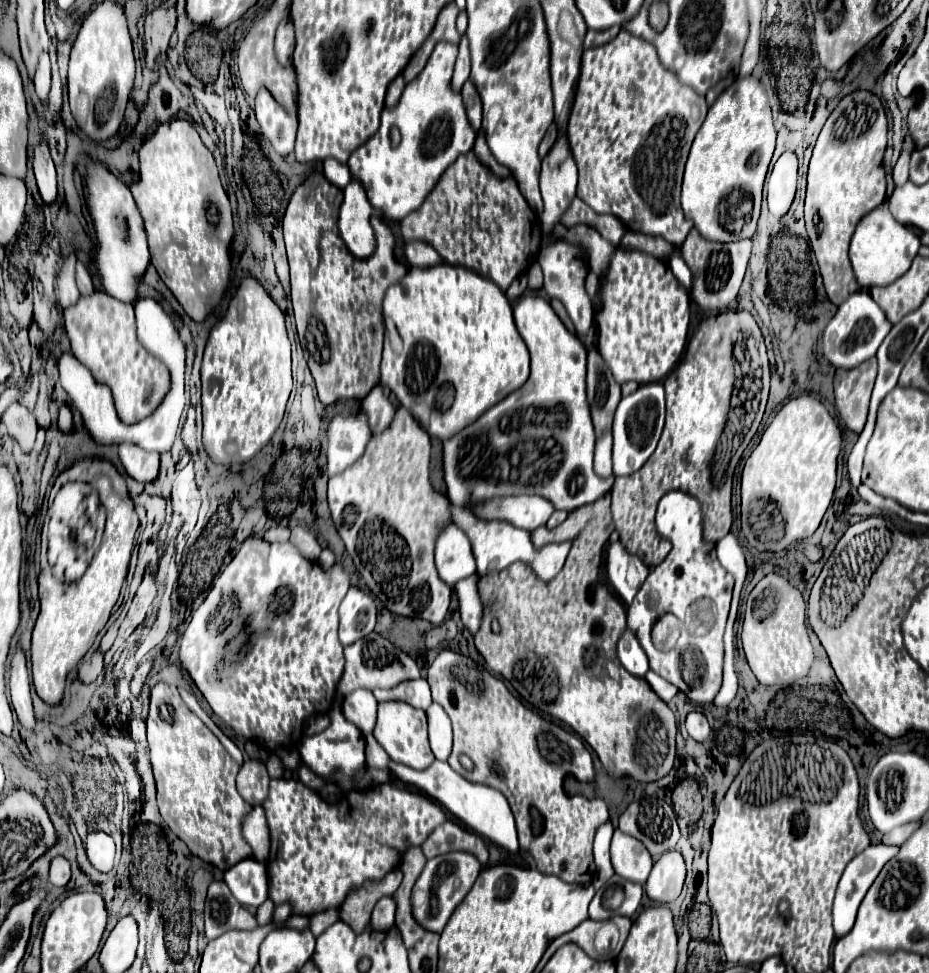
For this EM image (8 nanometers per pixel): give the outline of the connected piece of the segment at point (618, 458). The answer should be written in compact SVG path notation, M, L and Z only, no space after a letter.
M648 383L640 385L628 397L622 397L616 415L614 415L614 475L630 475L638 471L648 457L654 453L658 439L662 435L666 415L666 401L664 401L664 385L662 383Z

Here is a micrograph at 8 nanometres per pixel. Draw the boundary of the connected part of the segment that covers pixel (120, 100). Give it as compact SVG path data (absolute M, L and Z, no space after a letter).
M104 1L84 19L80 33L72 45L68 67L70 109L78 127L88 137L104 141L120 129L134 85L134 75L136 59L124 9L112 1Z

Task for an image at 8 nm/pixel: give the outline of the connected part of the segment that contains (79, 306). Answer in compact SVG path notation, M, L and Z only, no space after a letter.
M96 291L90 297L80 297L76 305L64 309L64 327L76 359L92 371L98 383L110 385L122 421L140 421L160 405L162 397L170 389L170 375L158 359L148 351L142 351L142 345L136 339L132 303L124 303L104 291Z

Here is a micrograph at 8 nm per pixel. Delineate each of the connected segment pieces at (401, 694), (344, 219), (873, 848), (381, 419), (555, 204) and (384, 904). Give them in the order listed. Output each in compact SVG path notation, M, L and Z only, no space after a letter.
M416 679L416 681L402 681L400 685L392 689L374 689L372 691L378 701L406 701L412 707L418 709L428 709L432 705L432 695L430 695L430 685L426 679Z
M350 181L344 189L344 203L340 207L340 237L344 237L346 247L358 259L366 259L374 253L374 231L370 225L372 205L366 197L366 189L358 181Z
M878 843L878 845L870 845L868 849L864 849L862 853L858 853L850 863L848 867L844 869L844 875L838 883L838 891L836 891L836 899L834 899L834 909L832 909L832 915L834 915L834 931L836 931L836 937L842 937L846 935L854 921L856 921L856 913L858 913L858 907L864 899L864 895L868 893L870 885L874 883L874 879L878 877L878 873L882 871L882 867L898 853L898 847L890 847L890 845L884 845L884 843Z
M376 385L362 401L362 411L366 411L366 415L370 417L370 427L374 429L374 435L382 429L386 429L386 425L392 421L395 414L395 408L388 395L382 391L382 385Z
M568 157L558 169L548 169L548 165L544 167L546 169L540 173L540 191L544 202L540 221L542 232L549 234L576 197L578 167L574 157Z
M392 897L380 899L376 903L376 907L374 907L374 911L372 911L372 923L370 923L370 927L374 931L386 933L394 925L394 909L396 909L396 905L394 905Z

